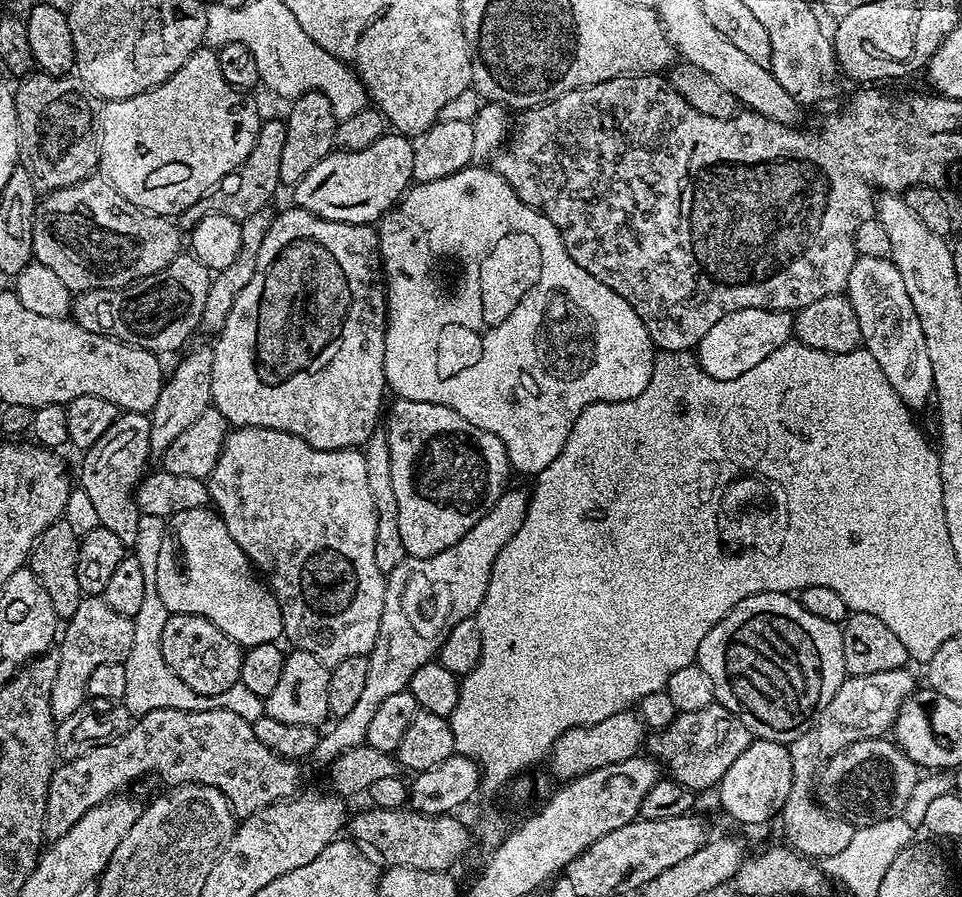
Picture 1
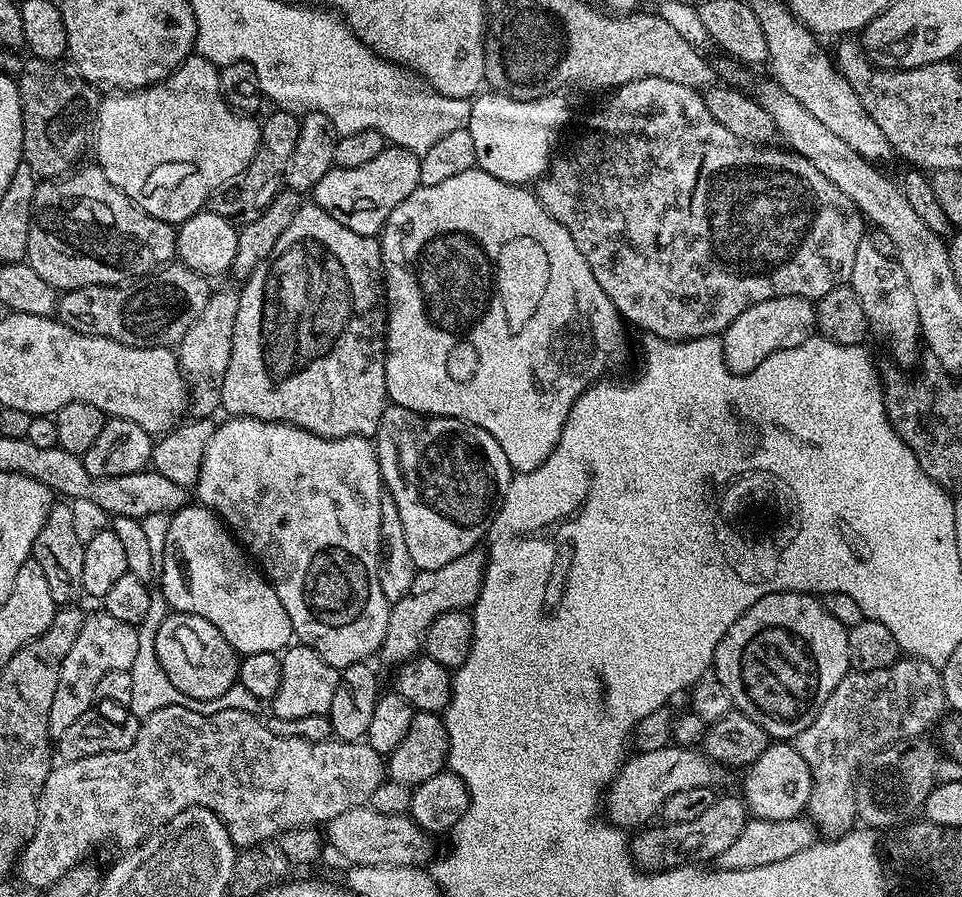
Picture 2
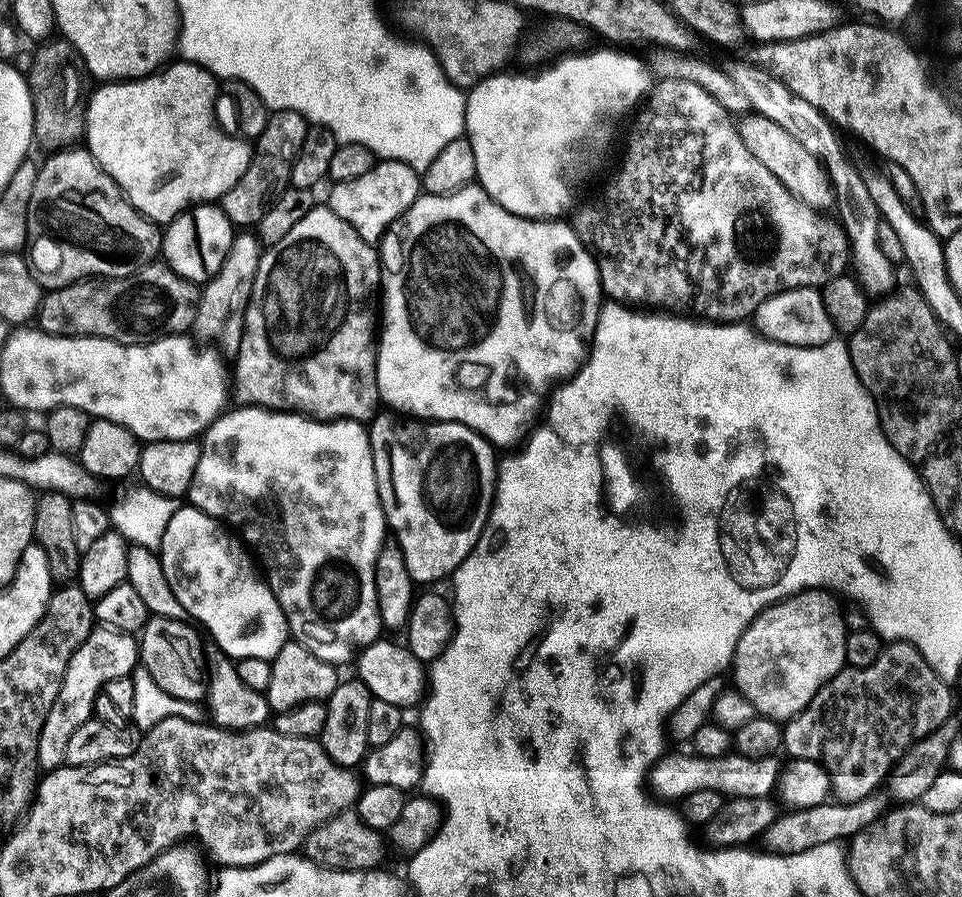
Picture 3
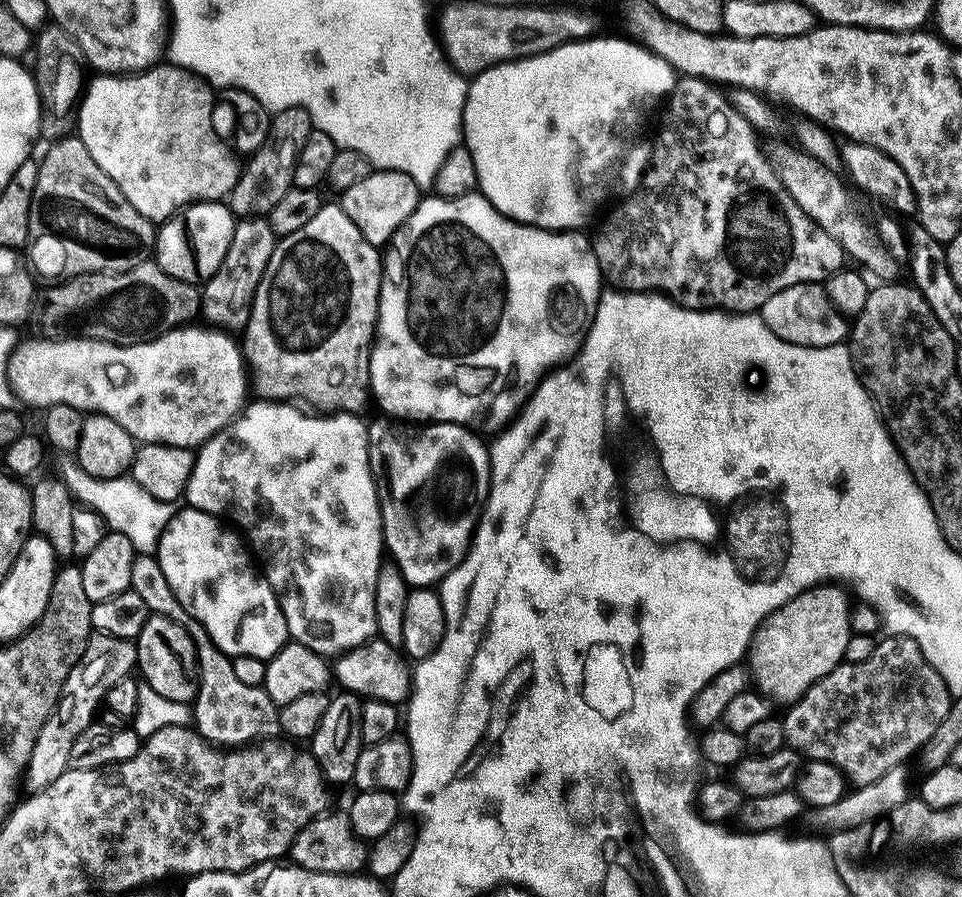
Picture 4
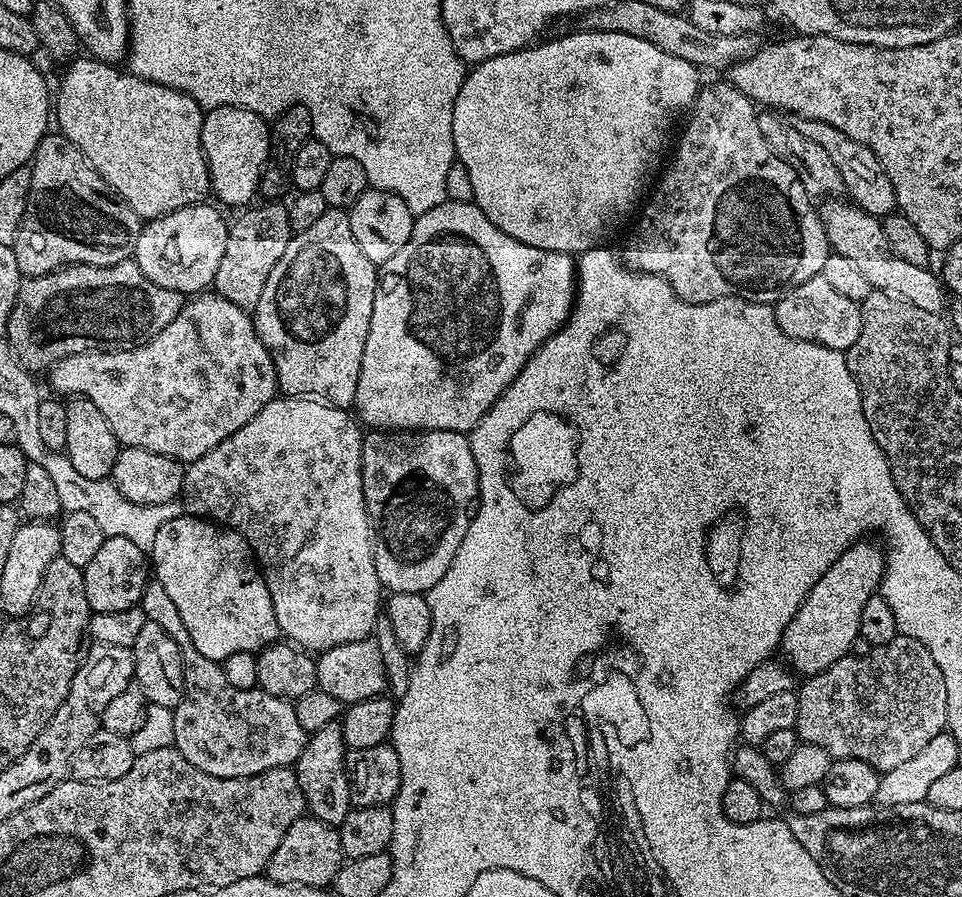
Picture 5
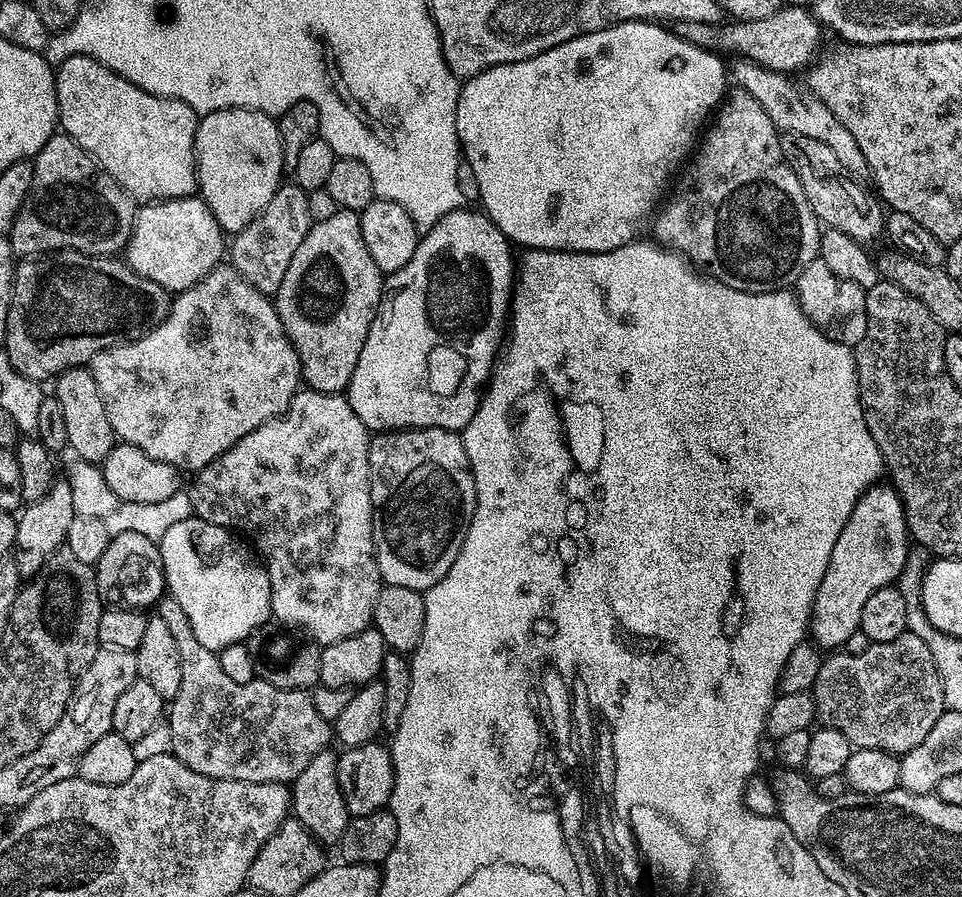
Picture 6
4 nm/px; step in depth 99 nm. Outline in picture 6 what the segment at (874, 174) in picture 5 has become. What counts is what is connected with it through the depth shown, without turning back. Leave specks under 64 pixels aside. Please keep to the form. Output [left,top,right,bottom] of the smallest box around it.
[730,58,868,174]

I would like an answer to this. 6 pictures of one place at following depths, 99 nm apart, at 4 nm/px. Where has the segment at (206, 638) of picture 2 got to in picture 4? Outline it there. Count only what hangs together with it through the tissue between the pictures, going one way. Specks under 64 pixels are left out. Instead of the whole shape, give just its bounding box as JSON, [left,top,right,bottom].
[136,615,198,705]

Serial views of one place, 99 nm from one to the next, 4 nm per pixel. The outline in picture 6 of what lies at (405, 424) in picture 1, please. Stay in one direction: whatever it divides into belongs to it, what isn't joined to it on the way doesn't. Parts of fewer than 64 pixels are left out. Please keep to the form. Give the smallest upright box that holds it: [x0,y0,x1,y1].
[368,428,476,592]

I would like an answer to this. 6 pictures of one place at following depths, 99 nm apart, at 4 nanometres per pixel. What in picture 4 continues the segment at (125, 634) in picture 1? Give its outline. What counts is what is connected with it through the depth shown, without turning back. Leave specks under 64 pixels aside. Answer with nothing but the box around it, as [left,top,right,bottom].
[22,634,136,793]

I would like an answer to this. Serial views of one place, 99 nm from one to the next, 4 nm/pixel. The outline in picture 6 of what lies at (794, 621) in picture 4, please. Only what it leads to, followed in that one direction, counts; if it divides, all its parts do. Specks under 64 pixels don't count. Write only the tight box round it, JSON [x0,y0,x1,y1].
[810,482,910,649]

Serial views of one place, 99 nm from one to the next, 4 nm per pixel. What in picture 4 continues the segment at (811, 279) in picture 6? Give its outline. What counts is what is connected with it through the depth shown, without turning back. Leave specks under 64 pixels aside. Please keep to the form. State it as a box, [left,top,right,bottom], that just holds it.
[758,283,850,348]

